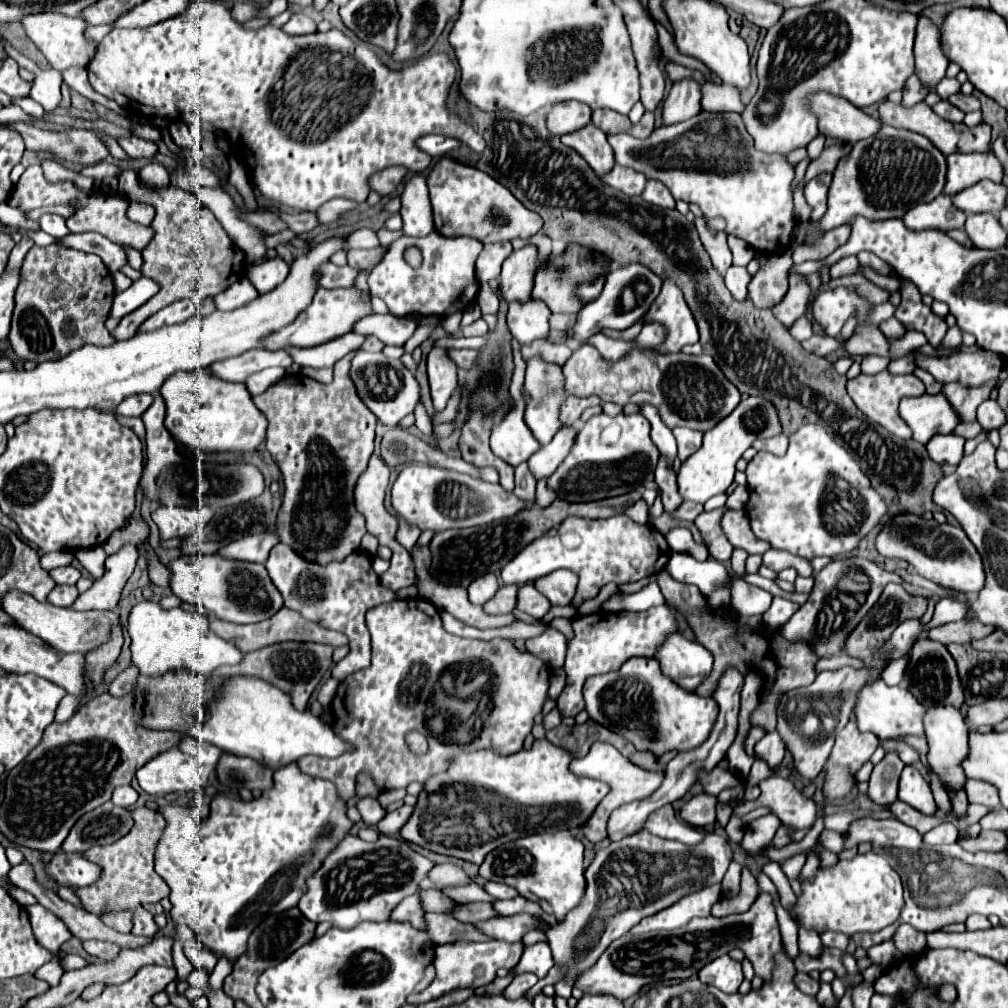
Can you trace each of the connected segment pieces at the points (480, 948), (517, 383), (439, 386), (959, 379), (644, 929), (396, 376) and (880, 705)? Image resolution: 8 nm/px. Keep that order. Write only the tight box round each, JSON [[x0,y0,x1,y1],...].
[[406,939,524,1005],[490,345,540,465],[428,347,456,411],[912,349,1004,387],[630,883,722,935],[350,349,420,425],[856,679,926,741]]

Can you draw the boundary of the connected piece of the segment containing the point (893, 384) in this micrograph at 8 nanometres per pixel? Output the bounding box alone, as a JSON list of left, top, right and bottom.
[848,371,924,439]

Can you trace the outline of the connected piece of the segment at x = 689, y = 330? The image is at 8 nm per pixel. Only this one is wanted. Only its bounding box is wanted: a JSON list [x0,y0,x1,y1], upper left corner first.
[644,279,698,353]

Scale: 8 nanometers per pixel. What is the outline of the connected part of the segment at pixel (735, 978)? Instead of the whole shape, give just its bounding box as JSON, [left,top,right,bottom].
[698,955,744,993]

